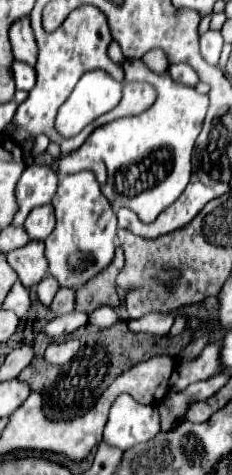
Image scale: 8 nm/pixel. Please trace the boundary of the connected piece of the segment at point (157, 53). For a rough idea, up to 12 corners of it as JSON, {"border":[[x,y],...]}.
{"border":[[160,48],[150,50],[142,60],[154,72],[170,66]]}

